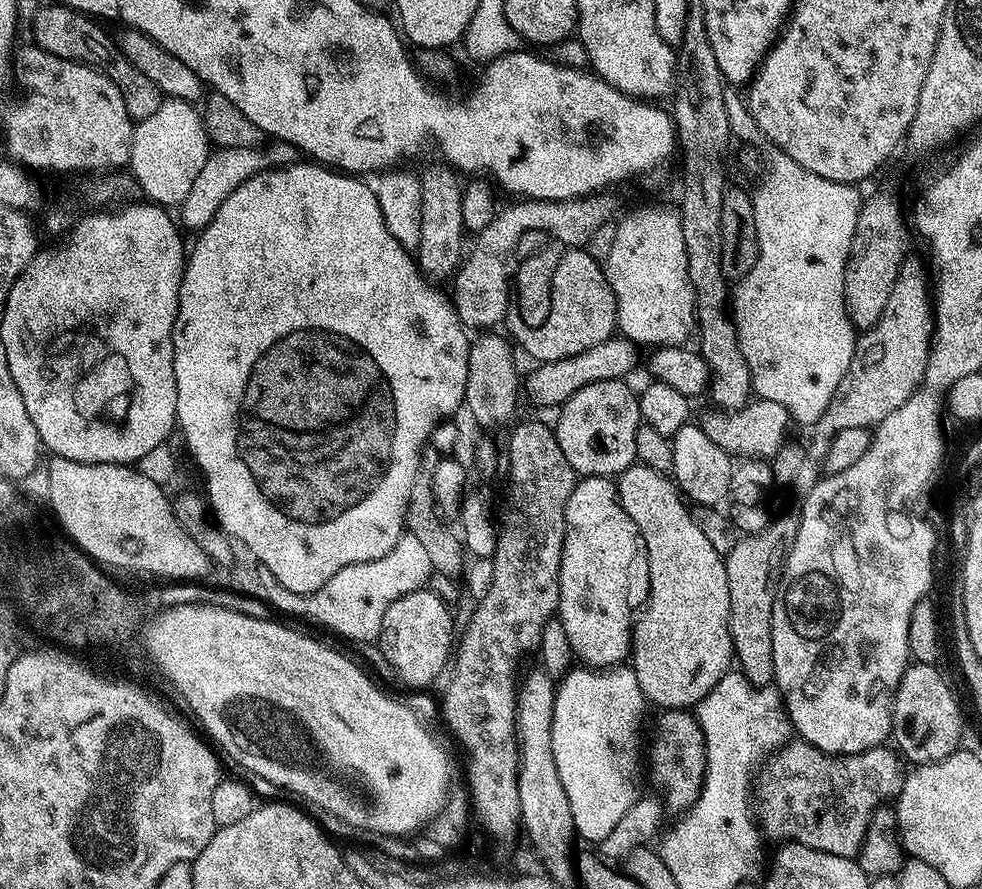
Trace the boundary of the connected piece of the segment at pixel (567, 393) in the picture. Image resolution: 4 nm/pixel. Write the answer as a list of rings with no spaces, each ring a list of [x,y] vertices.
[[[616,334],[610,340],[598,342],[598,346],[590,346],[590,350],[582,350],[582,354],[574,354],[570,358],[562,358],[551,362],[540,362],[535,365],[529,376],[522,380],[522,392],[529,396],[540,408],[559,409],[574,393],[582,390],[582,386],[590,386],[590,382],[603,380],[624,380],[636,368],[637,345],[623,336]]]

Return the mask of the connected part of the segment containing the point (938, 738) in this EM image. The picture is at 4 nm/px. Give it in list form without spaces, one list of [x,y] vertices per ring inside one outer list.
[[[909,663],[896,688],[896,696],[892,700],[891,739],[896,740],[895,747],[899,755],[912,766],[941,760],[961,747],[960,731],[964,728],[964,720],[960,717],[960,704],[956,701],[951,686],[944,681],[944,676],[938,669],[936,664]]]

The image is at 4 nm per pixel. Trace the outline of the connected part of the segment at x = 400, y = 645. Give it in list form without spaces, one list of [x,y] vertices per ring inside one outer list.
[[[421,590],[411,592],[394,602],[390,602],[388,608],[379,613],[380,616],[380,652],[388,659],[388,664],[409,684],[409,689],[424,690],[440,676],[440,671],[447,669],[450,657],[454,652],[454,632],[452,636],[452,612],[453,610],[438,594]]]

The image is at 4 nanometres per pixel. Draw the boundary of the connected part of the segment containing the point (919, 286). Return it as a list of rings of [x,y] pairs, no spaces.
[[[913,258],[905,259],[900,266],[900,273],[894,282],[894,290],[890,290],[890,298],[886,298],[886,308],[882,310],[882,316],[878,322],[870,329],[861,331],[856,341],[854,358],[850,358],[850,366],[846,374],[842,374],[842,382],[838,382],[838,390],[834,390],[834,398],[830,398],[830,406],[822,413],[822,418],[818,418],[816,424],[811,425],[812,441],[806,444],[804,461],[798,470],[798,478],[791,484],[790,492],[797,498],[803,498],[814,490],[814,486],[822,478],[824,459],[828,453],[828,447],[832,440],[842,430],[851,428],[875,429],[876,425],[886,418],[886,414],[894,414],[898,406],[902,406],[921,387],[928,352],[932,348],[932,334],[934,331],[934,308],[930,303],[930,284],[924,281],[924,272],[920,269],[920,264]]]

